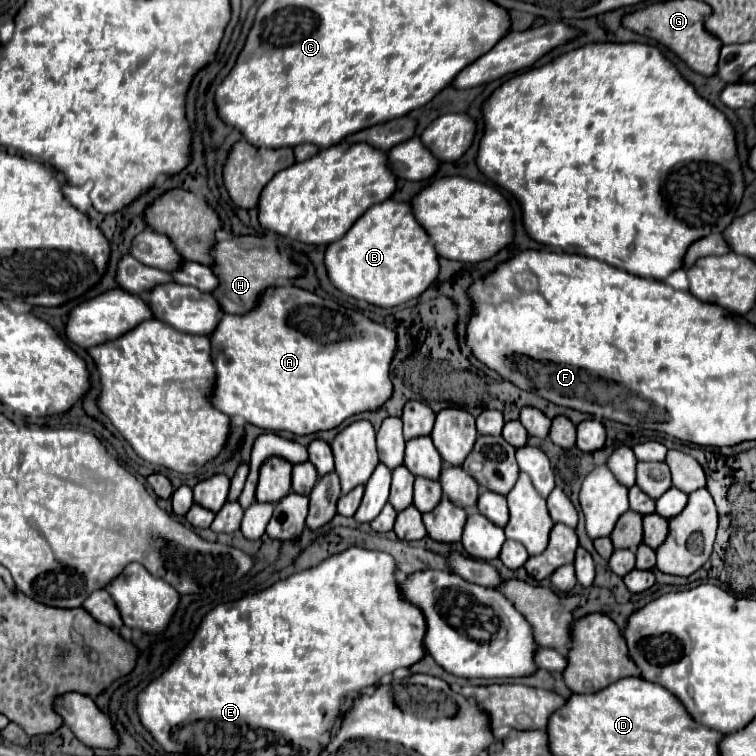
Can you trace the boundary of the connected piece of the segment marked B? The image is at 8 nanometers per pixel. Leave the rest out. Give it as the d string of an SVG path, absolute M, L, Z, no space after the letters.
M396 200L372 206L344 238L332 242L326 250L326 268L338 290L382 308L394 306L394 298L420 296L440 272L434 242L418 224L412 204Z

